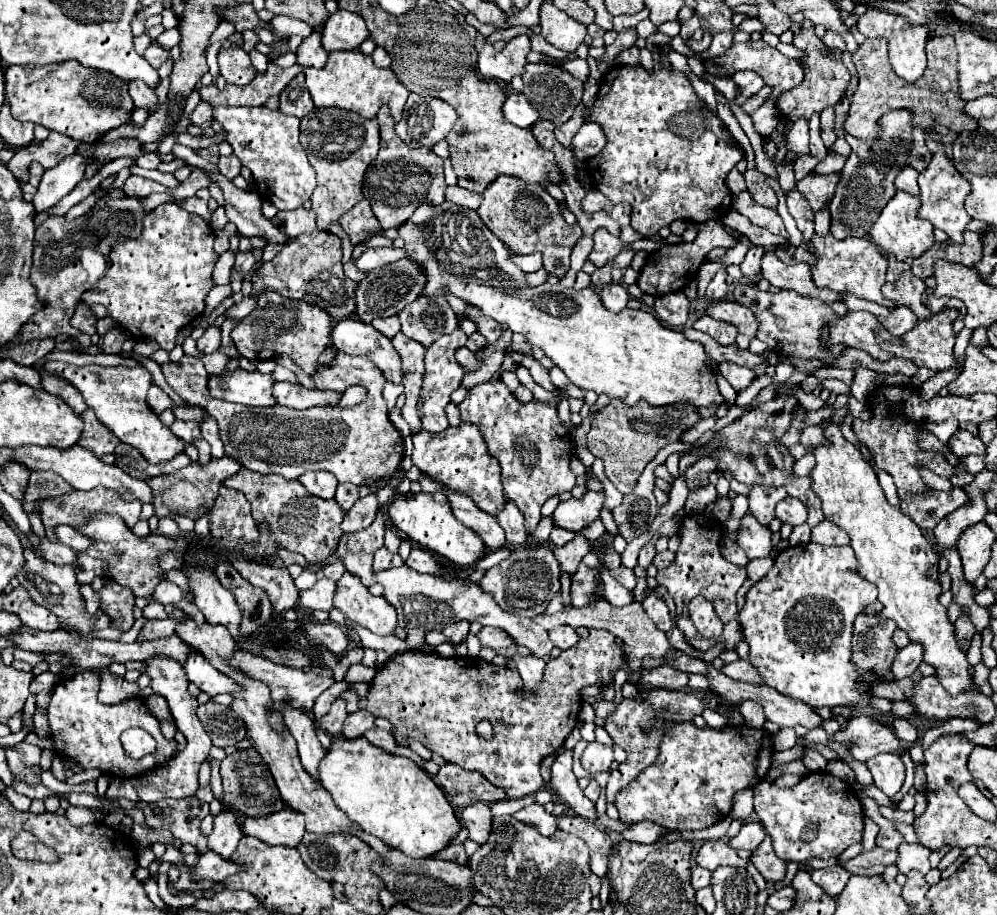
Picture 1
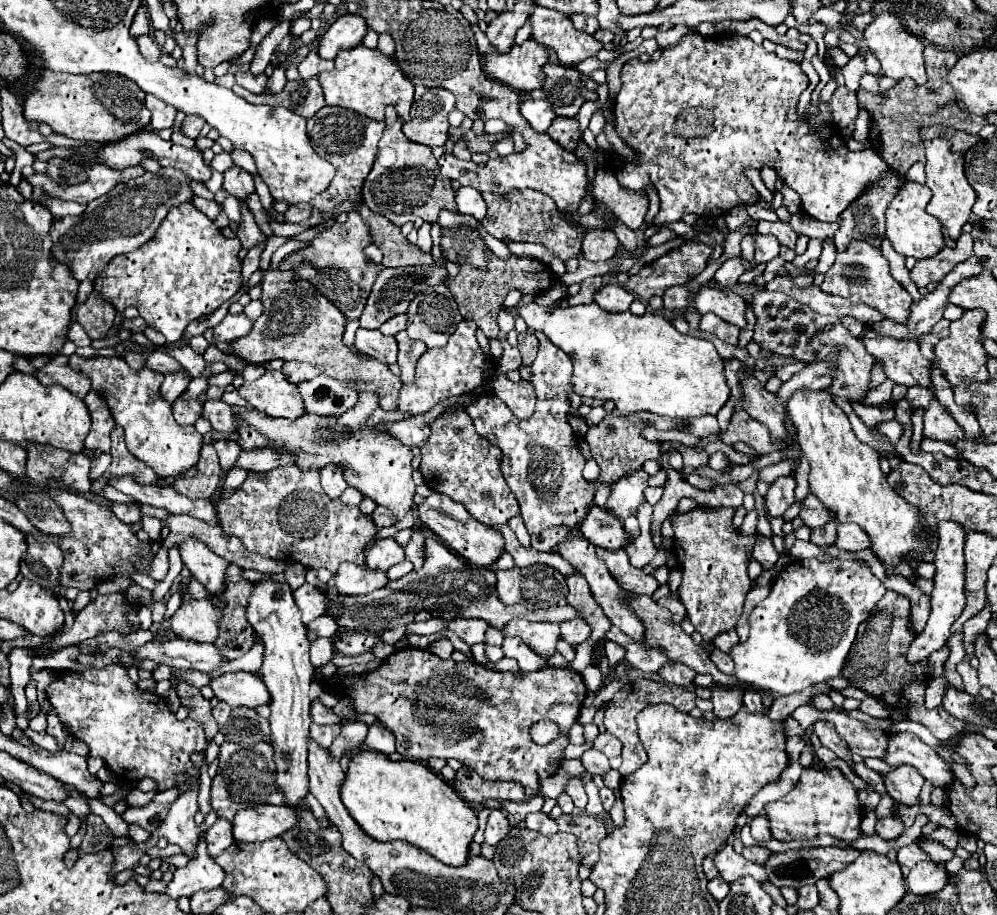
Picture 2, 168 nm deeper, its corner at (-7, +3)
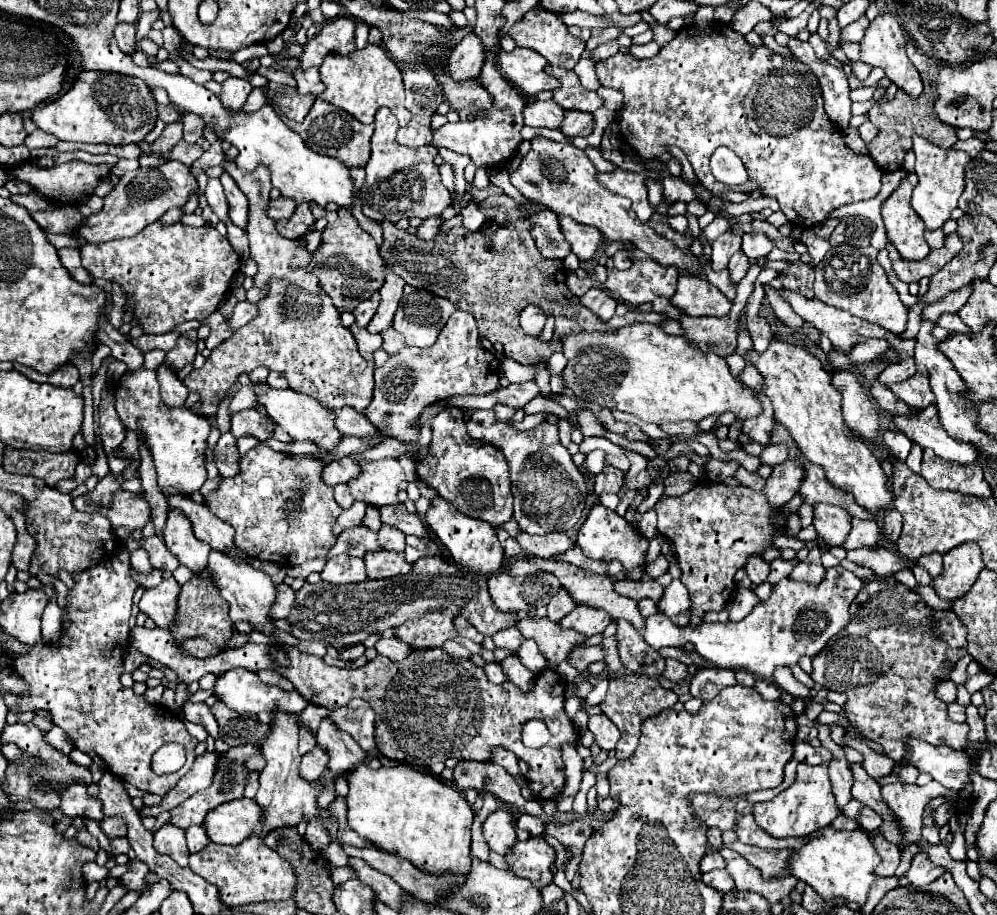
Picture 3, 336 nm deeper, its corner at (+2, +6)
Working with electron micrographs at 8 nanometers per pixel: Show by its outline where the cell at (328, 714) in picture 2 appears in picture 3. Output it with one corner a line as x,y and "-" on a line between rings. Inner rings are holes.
327,716
319,724
317,742
329,754
327,774
331,778
337,778
339,774
351,772
367,758
367,752
363,752
359,748
359,744
349,734
337,730
337,726
333,726
333,722
329,722

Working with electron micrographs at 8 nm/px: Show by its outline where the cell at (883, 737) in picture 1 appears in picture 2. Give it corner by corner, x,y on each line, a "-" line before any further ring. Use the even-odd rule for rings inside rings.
898,733
890,735
890,749
884,759
888,765
912,765
918,773
932,781
936,787
948,787
954,781
954,771
948,761
944,761
938,751
928,747
914,733

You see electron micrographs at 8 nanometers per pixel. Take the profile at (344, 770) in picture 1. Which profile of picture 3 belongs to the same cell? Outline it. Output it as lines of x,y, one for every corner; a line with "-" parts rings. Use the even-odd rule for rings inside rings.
367,762
357,766
353,772
347,774
349,782
349,794
347,794
347,820
349,828
355,830
361,838
373,842
377,848
385,852
393,852
409,862
413,862
419,870
431,872
431,874
467,874
471,870
471,822
473,822
473,810
467,804
467,800
457,792
455,788
447,786
433,774
421,772
411,768
409,764
399,764
379,770
373,770

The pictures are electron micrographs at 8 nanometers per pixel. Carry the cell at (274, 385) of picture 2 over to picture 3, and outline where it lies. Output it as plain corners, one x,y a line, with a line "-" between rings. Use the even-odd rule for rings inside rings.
253,382
251,384
253,392
259,398
259,404
269,412
269,416
275,420
275,424
279,424
283,430
287,430
287,434
293,440
309,440
317,446
323,446
327,450
331,450
339,438
341,432
333,426
333,414
329,414
329,410
325,410
319,402
313,402
313,398
305,396
305,394
297,394
295,390
277,390
271,388
267,382

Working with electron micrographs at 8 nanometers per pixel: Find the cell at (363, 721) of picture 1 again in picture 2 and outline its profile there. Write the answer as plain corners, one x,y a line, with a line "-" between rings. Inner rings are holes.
352,721
352,723
344,723
342,725
342,733
334,739
334,743
328,747
328,753
336,759
340,759
342,755
348,755
350,751
358,749
364,745
368,733
368,725

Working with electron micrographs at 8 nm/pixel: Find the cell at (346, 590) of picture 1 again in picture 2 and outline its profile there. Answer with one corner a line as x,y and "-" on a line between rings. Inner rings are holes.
342,563
334,575
336,591
344,595
354,593
372,593
374,589
382,589
386,585
386,573
380,569
370,569
366,565

